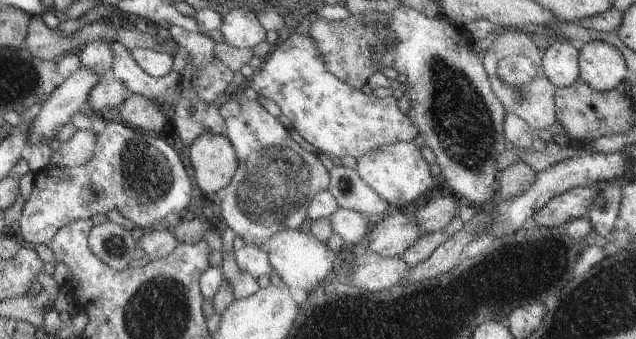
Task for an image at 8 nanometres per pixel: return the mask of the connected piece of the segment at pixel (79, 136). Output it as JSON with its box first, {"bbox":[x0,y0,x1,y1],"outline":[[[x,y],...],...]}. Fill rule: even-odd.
{"bbox":[47,129,95,168],"outline":[[[77,129],[66,141],[51,152],[47,168],[70,168],[84,165],[94,151],[95,132]]]}

